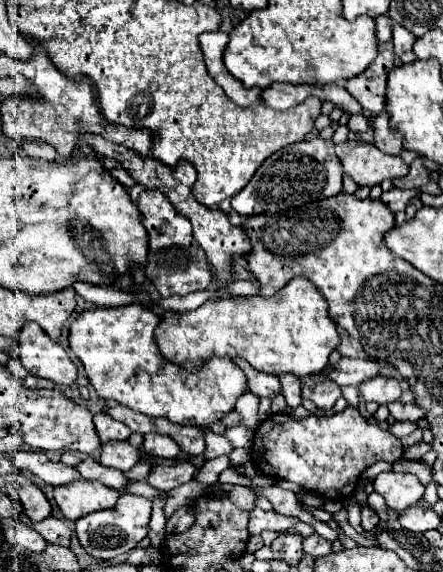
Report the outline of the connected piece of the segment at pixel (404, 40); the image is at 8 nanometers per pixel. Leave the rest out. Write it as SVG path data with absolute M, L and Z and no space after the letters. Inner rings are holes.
M393 25L393 45L395 45L395 53L397 57L401 57L403 63L413 63L417 57L413 53L413 43L415 43L415 35L411 31L407 31L401 25Z

